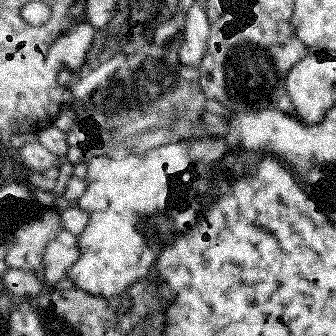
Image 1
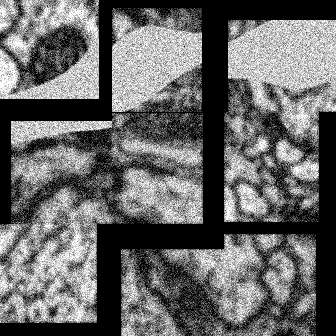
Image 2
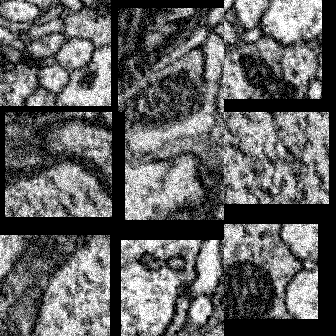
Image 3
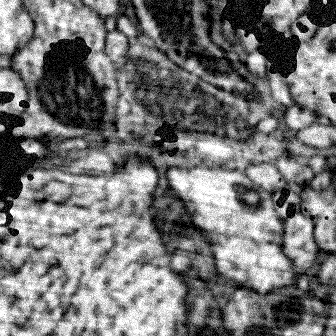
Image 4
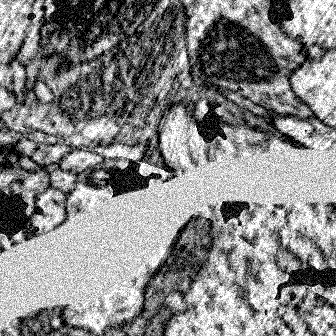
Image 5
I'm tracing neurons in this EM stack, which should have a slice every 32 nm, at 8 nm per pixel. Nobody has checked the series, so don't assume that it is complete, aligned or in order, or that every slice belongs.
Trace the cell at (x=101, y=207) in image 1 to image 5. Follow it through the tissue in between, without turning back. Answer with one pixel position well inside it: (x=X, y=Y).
(x=82, y=160)

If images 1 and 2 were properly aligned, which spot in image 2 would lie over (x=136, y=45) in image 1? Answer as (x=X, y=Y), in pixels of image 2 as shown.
(x=180, y=84)

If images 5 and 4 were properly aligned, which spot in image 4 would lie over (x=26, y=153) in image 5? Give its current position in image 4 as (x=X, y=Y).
(x=320, y=171)

